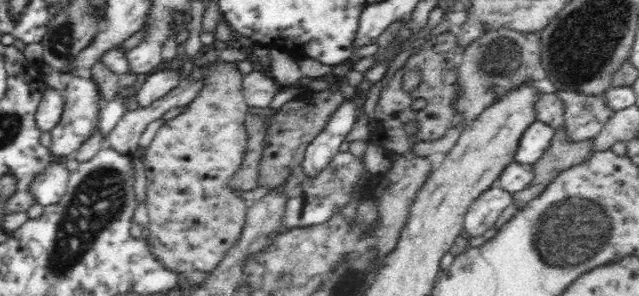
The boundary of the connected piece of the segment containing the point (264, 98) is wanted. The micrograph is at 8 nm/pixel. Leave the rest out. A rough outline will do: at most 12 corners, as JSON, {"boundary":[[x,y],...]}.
{"boundary":[[266,71],[243,76],[248,107],[268,107],[280,84]]}

